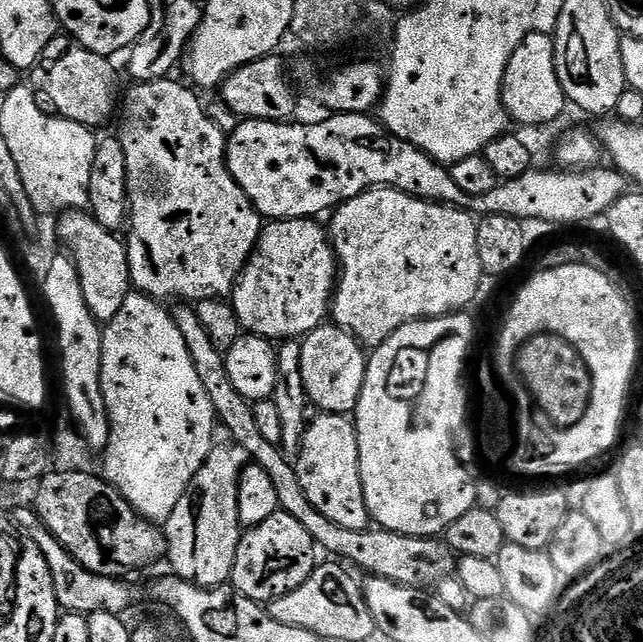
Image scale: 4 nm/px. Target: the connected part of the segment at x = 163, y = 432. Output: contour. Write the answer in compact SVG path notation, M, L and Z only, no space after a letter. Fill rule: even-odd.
M129 294L126 302L122 302L122 310L118 310L118 314L114 314L114 318L103 325L102 331L104 337L102 338L102 378L100 381L102 382L102 394L106 398L110 426L109 442L104 452L106 454L102 476L113 488L119 490L122 498L139 516L143 516L145 520L150 520L153 524L160 526L168 521L170 514L174 514L174 506L178 506L182 494L186 494L190 482L196 477L208 455L212 453L214 441L217 439L217 437L215 438L216 428L218 432L216 411L210 402L210 394L206 394L206 386L202 386L202 378L198 378L198 370L194 370L190 350L186 350L186 342L178 331L171 311L161 301L143 294Z

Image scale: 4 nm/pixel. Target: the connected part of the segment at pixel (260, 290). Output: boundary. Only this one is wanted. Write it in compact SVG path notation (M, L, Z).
M312 218L274 220L261 227L260 241L236 280L230 303L245 333L273 342L296 342L329 319L337 283L336 249L325 225Z

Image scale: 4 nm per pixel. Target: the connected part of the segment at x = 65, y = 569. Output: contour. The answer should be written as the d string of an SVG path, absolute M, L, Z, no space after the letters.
M21 506L11 509L10 519L24 535L28 536L42 550L46 558L46 566L50 566L50 578L54 582L54 594L60 604L61 609L68 614L79 614L90 617L95 612L109 612L115 616L124 614L127 608L132 608L140 599L144 592L140 588L135 588L132 584L124 584L123 579L115 576L103 576L94 574L90 570L83 568L81 564L50 534L50 530L42 522L42 518L36 513L35 507Z

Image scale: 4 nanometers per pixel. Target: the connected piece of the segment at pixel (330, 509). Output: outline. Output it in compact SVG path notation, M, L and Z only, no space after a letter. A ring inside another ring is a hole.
M320 414L317 417L305 430L300 455L294 460L298 482L314 510L330 518L330 522L346 530L369 531L370 517L362 494L356 425L344 414Z

